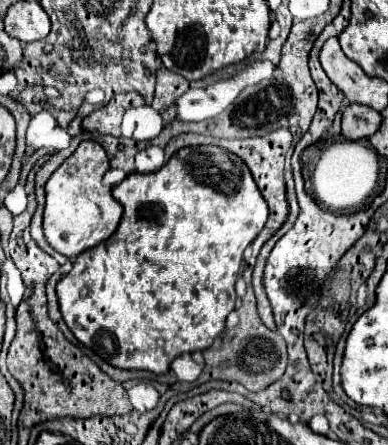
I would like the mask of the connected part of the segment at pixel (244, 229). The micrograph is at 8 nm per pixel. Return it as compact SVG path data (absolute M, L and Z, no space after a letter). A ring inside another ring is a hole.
M189 146L189 148L181 148L179 152L175 152L171 156L171 160L157 172L151 174L139 174L133 172L129 174L121 184L113 186L113 198L117 202L121 202L123 206L123 216L119 222L119 228L115 230L115 234L105 240L103 244L85 250L83 254L77 256L77 260L73 262L73 268L67 276L63 276L57 284L57 296L59 296L59 306L61 306L61 314L65 324L69 326L69 330L73 332L73 336L85 344L87 348L91 348L97 356L101 356L107 364L121 368L121 370L149 370L155 374L165 374L169 370L169 364L185 354L185 352L203 352L213 344L213 338L217 338L223 328L225 328L225 318L227 314L235 308L235 280L237 274L241 270L241 262L243 262L243 252L245 248L257 238L257 234L263 230L269 210L267 210L267 202L263 200L247 164L227 152L225 148L219 146Z

